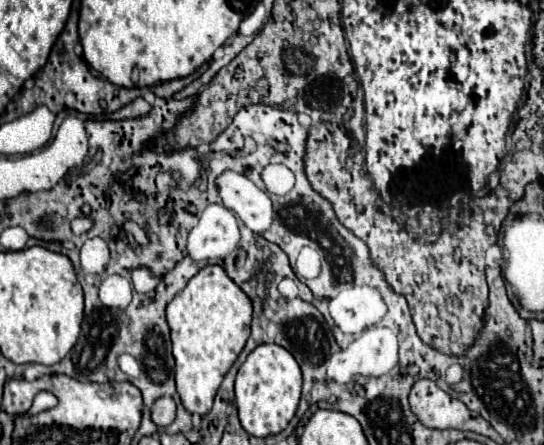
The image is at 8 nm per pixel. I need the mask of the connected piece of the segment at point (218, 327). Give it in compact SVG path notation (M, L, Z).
M206 265L168 303L166 317L176 359L176 387L188 413L206 415L214 395L250 337L252 301L220 265Z

